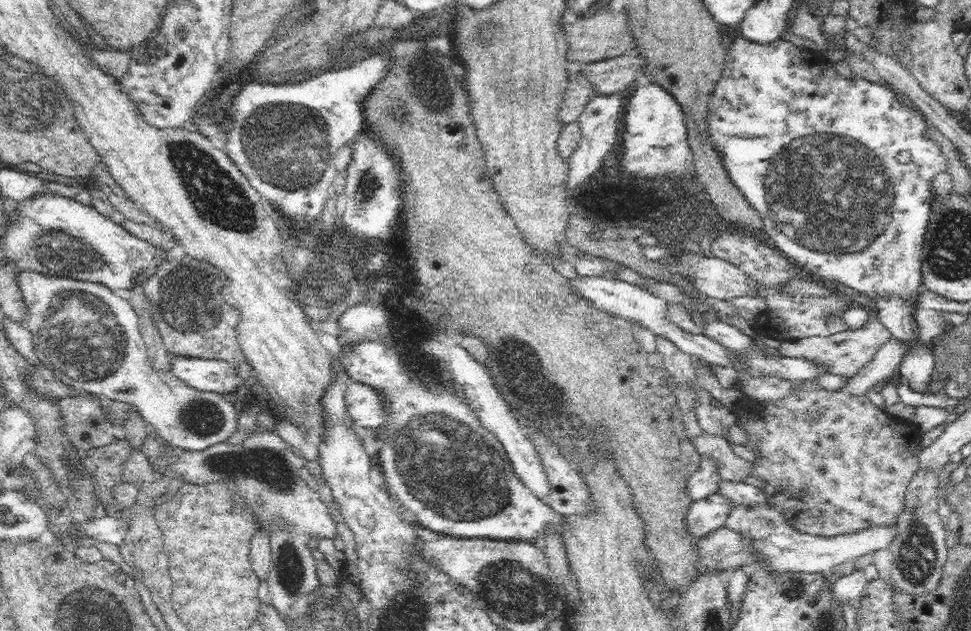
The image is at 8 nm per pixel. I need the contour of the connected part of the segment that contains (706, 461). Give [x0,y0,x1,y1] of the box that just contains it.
[686,455,720,501]

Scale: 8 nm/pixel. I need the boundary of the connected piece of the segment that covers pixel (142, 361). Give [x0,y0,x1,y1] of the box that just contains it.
[16,269,238,451]

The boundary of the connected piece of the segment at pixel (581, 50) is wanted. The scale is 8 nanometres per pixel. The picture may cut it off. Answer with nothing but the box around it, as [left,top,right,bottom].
[564,6,636,63]

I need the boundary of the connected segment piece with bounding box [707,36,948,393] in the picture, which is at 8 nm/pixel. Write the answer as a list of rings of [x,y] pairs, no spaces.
[[[736,37],[730,49],[726,51],[724,72],[710,100],[708,100],[707,127],[710,130],[710,141],[718,151],[724,168],[730,180],[740,189],[746,200],[752,204],[752,209],[760,215],[763,230],[768,234],[770,243],[786,257],[794,260],[802,270],[808,272],[814,279],[838,280],[855,292],[872,296],[878,308],[878,319],[892,333],[894,340],[907,346],[904,360],[898,370],[901,381],[908,384],[912,392],[926,393],[930,390],[927,384],[934,370],[933,349],[927,343],[920,343],[920,331],[916,325],[916,317],[912,315],[916,308],[916,296],[924,288],[922,283],[922,249],[924,235],[930,222],[932,200],[935,195],[931,180],[940,172],[947,172],[948,159],[942,153],[940,144],[933,138],[925,136],[926,118],[922,112],[915,112],[902,102],[898,102],[892,90],[874,82],[862,79],[846,80],[836,72],[833,63],[824,54],[812,49],[804,49],[786,40],[776,40],[770,44],[758,44],[747,38]]]

